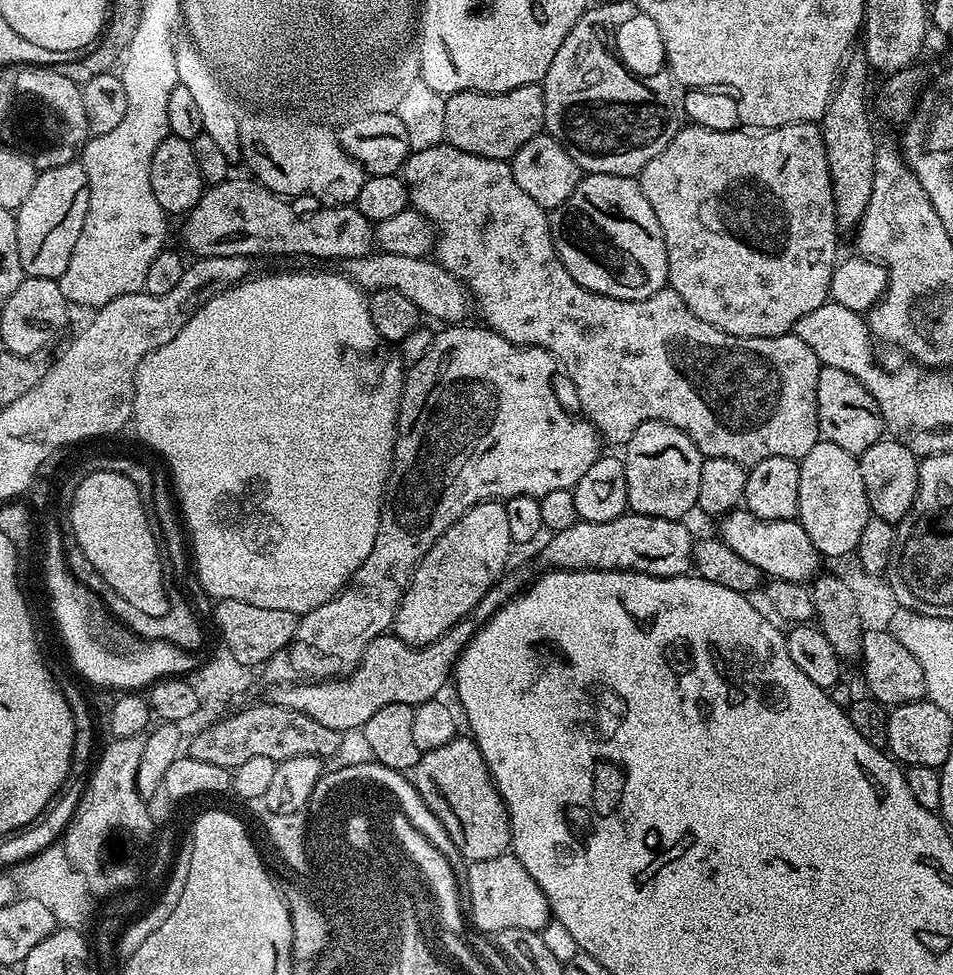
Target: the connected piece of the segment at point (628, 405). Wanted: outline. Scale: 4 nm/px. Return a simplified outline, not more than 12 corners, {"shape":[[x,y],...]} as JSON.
{"shape":[[409,155],[408,203],[485,325],[583,415],[705,458],[801,461],[818,354],[671,286],[578,286],[506,160]]}

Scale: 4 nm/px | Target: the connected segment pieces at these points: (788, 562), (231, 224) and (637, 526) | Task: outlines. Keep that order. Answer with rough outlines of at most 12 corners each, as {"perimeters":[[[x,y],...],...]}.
{"perimeters":[[[725,514],[719,539],[765,577],[808,582],[820,551],[799,519]],[[255,179],[211,185],[183,217],[193,257],[367,256],[355,206],[299,216]],[[631,510],[543,541],[549,569],[687,576],[684,520]]]}

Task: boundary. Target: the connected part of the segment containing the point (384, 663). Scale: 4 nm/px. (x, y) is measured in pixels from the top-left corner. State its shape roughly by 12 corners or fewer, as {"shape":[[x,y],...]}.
{"shape":[[500,577],[442,638],[376,636],[353,672],[273,687],[341,734],[449,687],[462,650],[525,587]]}

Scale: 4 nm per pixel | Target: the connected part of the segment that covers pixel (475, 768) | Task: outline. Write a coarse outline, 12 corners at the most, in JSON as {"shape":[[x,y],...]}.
{"shape":[[475,740],[410,779],[465,860],[509,851],[512,823]]}

